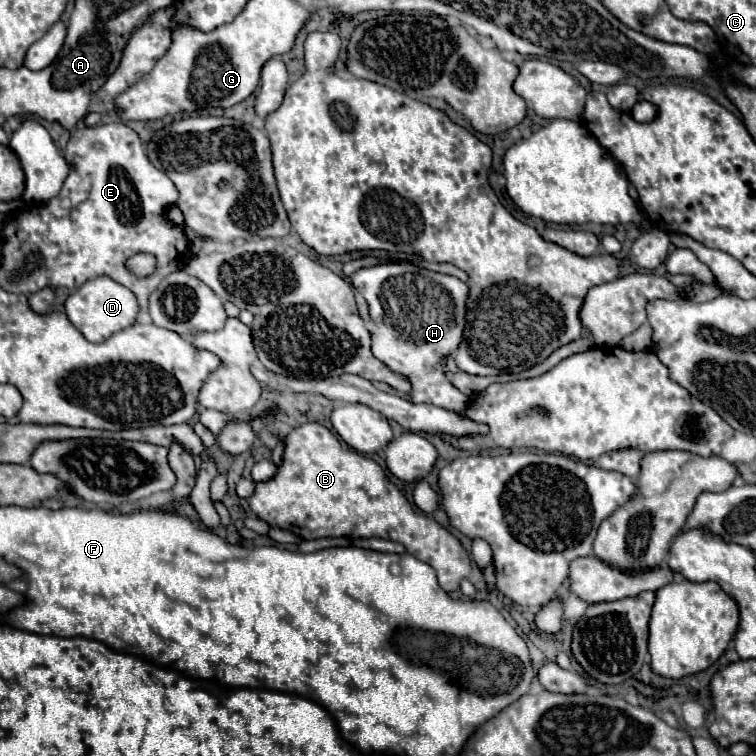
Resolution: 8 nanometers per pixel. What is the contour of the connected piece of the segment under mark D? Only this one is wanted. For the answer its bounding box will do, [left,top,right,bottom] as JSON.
[65,276,139,342]

